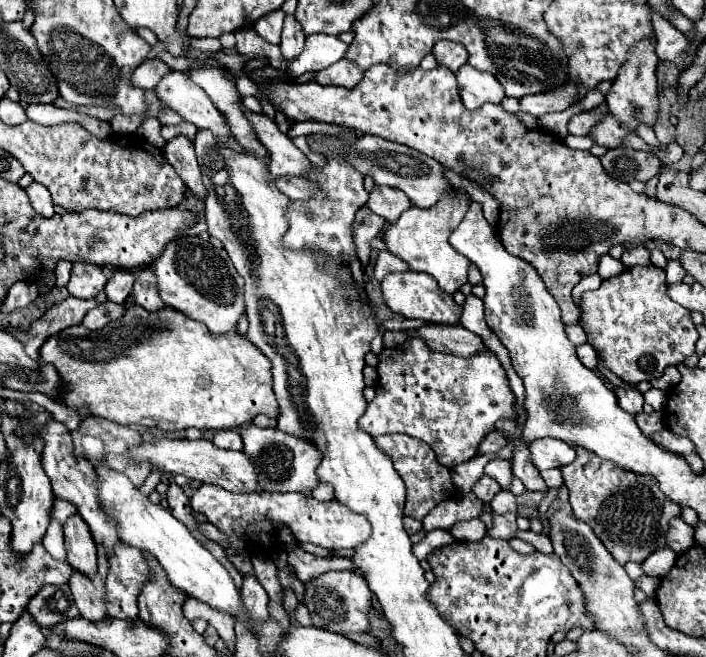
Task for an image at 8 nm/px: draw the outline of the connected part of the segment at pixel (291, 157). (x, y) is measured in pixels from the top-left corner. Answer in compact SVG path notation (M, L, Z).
M245 107L243 113L249 119L259 143L267 149L271 175L303 175L303 171L311 167L311 161L293 145L293 141L285 133L277 129L273 119L253 113Z

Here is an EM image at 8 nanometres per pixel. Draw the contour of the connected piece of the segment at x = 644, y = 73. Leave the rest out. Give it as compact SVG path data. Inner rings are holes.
M645 37L631 47L629 57L623 63L623 67L619 69L619 75L613 81L613 85L607 93L607 99L605 99L609 109L615 111L615 115L619 115L623 125L629 127L631 131L635 131L639 123L653 125L655 117L657 117L657 77L655 77L655 69L657 69L659 57L655 53L655 47L657 47L655 37Z

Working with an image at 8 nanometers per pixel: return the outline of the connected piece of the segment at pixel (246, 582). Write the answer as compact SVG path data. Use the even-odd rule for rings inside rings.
M245 573L243 575L243 585L241 585L241 595L245 601L245 607L251 611L251 615L259 615L259 619L267 619L267 593L259 579L255 575Z

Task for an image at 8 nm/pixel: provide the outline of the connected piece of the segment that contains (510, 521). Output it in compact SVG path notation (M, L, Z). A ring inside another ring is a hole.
M493 513L493 527L487 531L487 535L499 537L499 539L513 539L515 531L517 531L515 517L517 517L517 513L505 513L505 515Z

